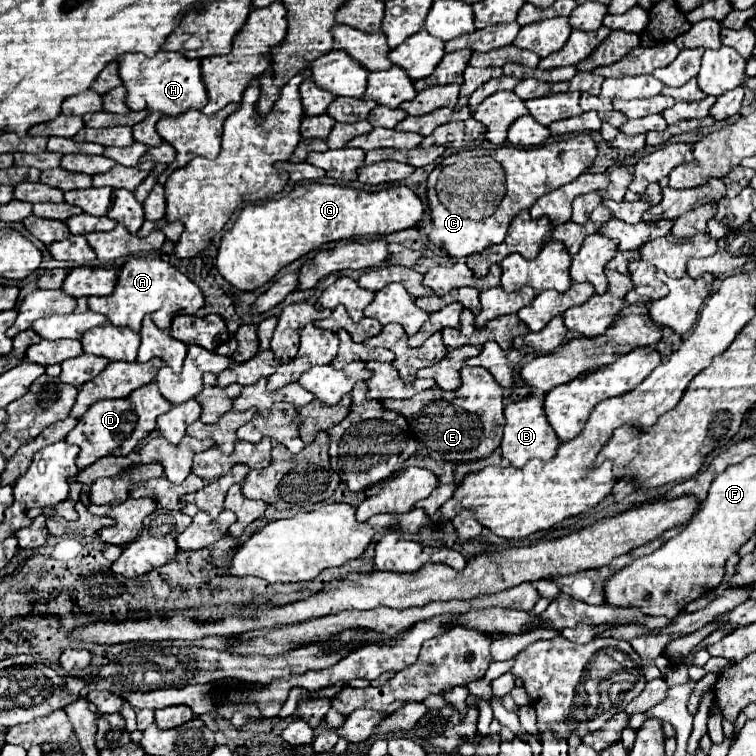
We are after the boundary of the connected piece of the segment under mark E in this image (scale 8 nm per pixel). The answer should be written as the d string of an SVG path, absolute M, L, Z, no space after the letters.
M465 366L461 370L463 386L453 392L441 388L429 388L407 400L385 400L387 410L403 414L409 422L415 440L429 450L433 460L445 462L471 462L493 454L503 436L503 388L479 366Z

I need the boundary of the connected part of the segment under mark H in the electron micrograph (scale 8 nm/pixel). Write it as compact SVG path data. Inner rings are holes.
M161 50L153 58L147 58L145 54L123 54L117 62L119 76L127 90L125 104L129 110L151 110L165 116L179 116L189 110L201 110L207 104L199 60L189 60L179 52Z

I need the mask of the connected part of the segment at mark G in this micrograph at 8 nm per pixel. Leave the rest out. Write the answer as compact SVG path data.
M301 184L279 200L249 204L235 226L223 236L217 270L237 290L255 290L267 284L283 266L317 250L321 244L355 236L393 234L413 228L423 218L423 204L407 186L363 192L347 186Z

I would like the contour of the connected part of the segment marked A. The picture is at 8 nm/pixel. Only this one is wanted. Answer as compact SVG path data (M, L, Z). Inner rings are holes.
M131 256L125 262L125 266L119 272L119 280L113 294L89 298L89 310L103 314L111 324L127 326L133 332L139 332L145 314L151 314L153 322L161 330L167 330L177 314L195 314L199 308L203 308L203 304L205 298L201 290L177 268L173 268L167 262L143 256Z

